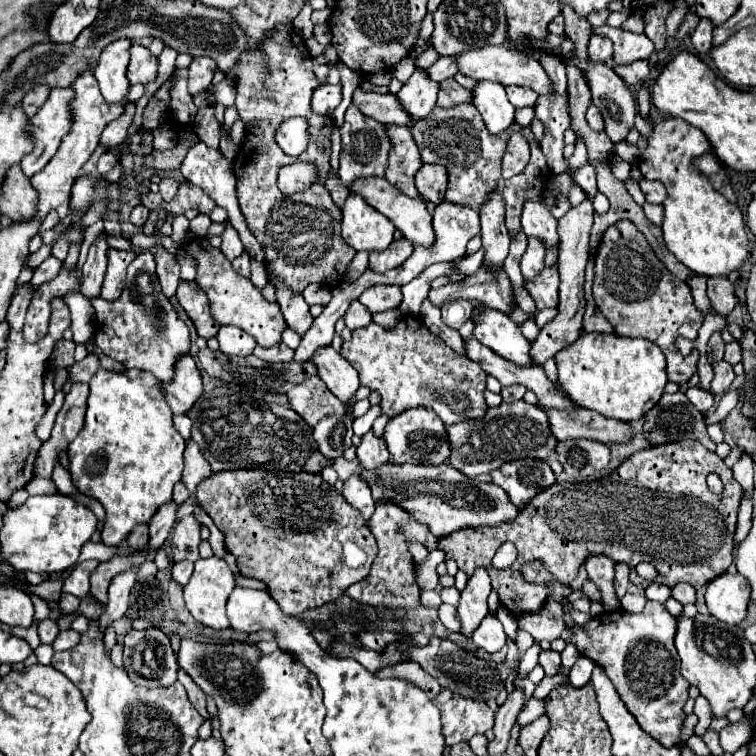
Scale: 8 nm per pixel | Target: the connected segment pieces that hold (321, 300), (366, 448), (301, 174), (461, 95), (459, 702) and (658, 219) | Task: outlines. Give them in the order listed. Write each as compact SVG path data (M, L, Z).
M310 284L310 286L306 286L306 288L302 290L302 296L304 296L304 300L306 300L310 306L312 306L312 304L326 306L328 300L332 298L332 292L330 292L326 286L322 286L322 284Z
M372 430L362 436L362 442L358 446L358 460L368 470L376 470L380 464L384 464L384 462L390 460L390 452L388 452L384 440L376 438L372 434Z
M306 162L288 164L278 174L278 188L284 194L294 194L308 188L314 182L314 166Z
M446 78L444 82L440 82L440 90L438 90L438 106L446 108L446 106L464 104L464 102L470 102L470 100L472 100L470 90L462 88L454 78Z
M440 690L432 700L440 710L442 734L446 746L468 742L476 734L486 734L494 726L494 712L486 702L460 698L452 690Z
M646 202L642 208L644 208L644 214L646 214L654 224L658 224L658 226L662 224L662 212L664 212L662 206L654 206L654 204L648 204L648 202Z

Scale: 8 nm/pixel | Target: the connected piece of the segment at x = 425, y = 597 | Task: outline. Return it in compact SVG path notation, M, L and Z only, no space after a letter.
M421 590L420 602L425 607L433 606L435 609L438 609L442 604L440 595L438 595L434 590Z

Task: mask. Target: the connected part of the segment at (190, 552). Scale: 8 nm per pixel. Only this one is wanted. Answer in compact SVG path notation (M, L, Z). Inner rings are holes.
M186 516L176 522L172 528L172 558L176 560L198 560L198 544L200 544L200 524L194 516Z

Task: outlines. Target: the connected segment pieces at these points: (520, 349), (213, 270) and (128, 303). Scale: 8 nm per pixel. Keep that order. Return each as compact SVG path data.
M486 308L476 322L474 336L498 356L514 362L516 366L534 364L530 358L530 342L524 338L518 324L514 324L504 312Z
M192 238L184 244L184 250L196 260L196 284L206 292L210 314L220 326L232 324L242 328L244 332L254 336L256 344L262 348L270 348L280 342L280 334L286 328L286 322L276 302L266 302L262 292L256 286L252 286L248 278L238 276L236 270L232 270L232 264L226 260L226 256L218 248L212 248L206 238Z
M140 252L128 266L126 286L120 298L112 302L94 298L92 306L96 312L96 348L124 364L126 370L138 368L152 372L162 382L172 380L176 358L180 354L188 354L190 350L190 332L160 290L152 252Z

